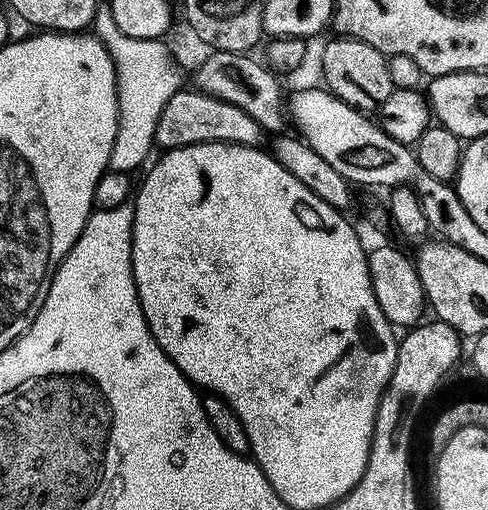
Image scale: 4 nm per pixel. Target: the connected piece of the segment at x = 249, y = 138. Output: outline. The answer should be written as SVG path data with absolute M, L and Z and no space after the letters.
M184 88L166 104L165 111L158 120L155 145L164 152L202 144L259 147L263 138L266 138L264 129L246 112L242 112L242 108L202 94L195 88Z

